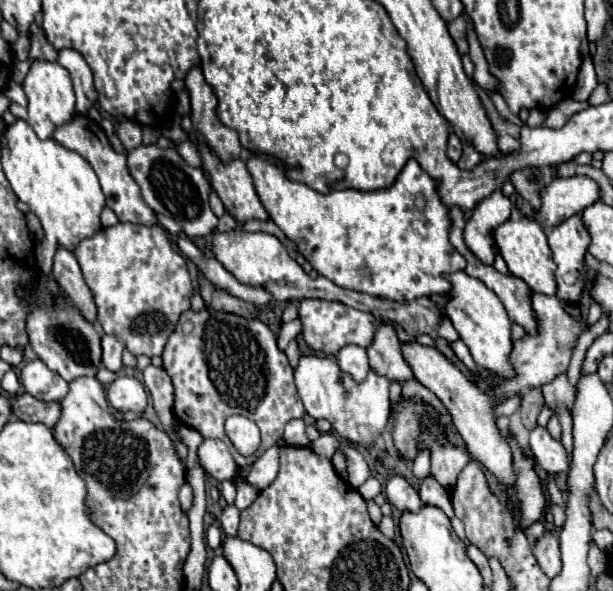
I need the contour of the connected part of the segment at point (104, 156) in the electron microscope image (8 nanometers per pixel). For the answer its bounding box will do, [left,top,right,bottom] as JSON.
[53,114,157,226]

